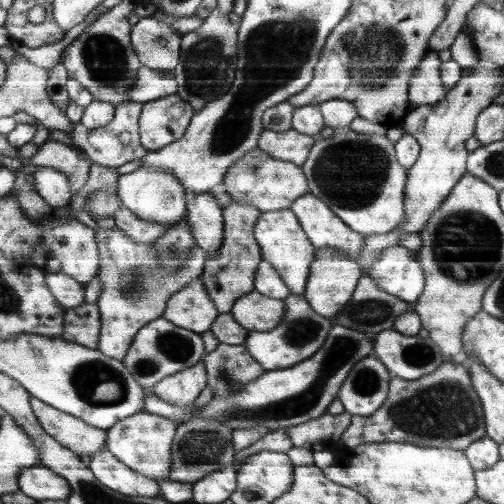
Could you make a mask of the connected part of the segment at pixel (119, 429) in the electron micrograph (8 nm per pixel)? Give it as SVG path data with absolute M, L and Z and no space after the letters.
M144 410L111 426L107 430L106 448L136 472L162 483L170 480L173 466L171 448L177 430L177 421Z

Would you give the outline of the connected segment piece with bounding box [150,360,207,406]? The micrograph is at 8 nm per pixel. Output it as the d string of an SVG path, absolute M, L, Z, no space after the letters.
M202 360L176 375L168 376L150 389L153 395L169 403L186 406L192 404L207 386L207 370Z

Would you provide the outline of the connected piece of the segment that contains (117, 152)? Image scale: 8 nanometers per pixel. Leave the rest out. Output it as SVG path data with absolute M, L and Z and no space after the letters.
M128 102L115 109L115 116L106 127L94 130L87 129L80 121L73 124L69 134L73 144L87 155L91 162L98 164L119 167L126 162L142 159L148 149L144 148L140 140L140 115L142 114L143 103Z

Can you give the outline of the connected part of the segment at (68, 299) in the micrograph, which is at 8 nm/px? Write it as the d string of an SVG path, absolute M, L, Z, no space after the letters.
M43 269L45 274L47 274L47 282L49 284L49 288L51 292L55 295L55 300L62 304L66 310L70 308L78 308L83 307L86 304L84 292L84 285L80 284L80 282L76 281L74 277L67 276L60 272L47 272Z

